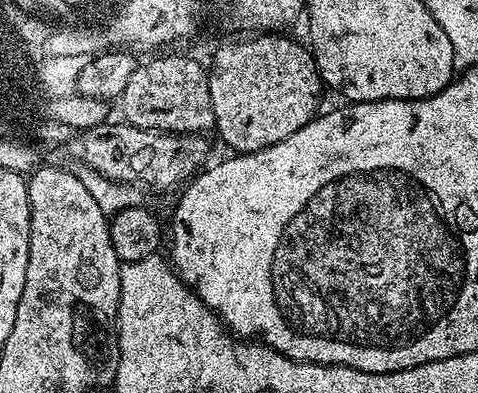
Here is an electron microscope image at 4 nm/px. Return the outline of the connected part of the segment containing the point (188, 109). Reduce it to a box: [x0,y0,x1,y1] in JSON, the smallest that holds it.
[121,55,215,135]

